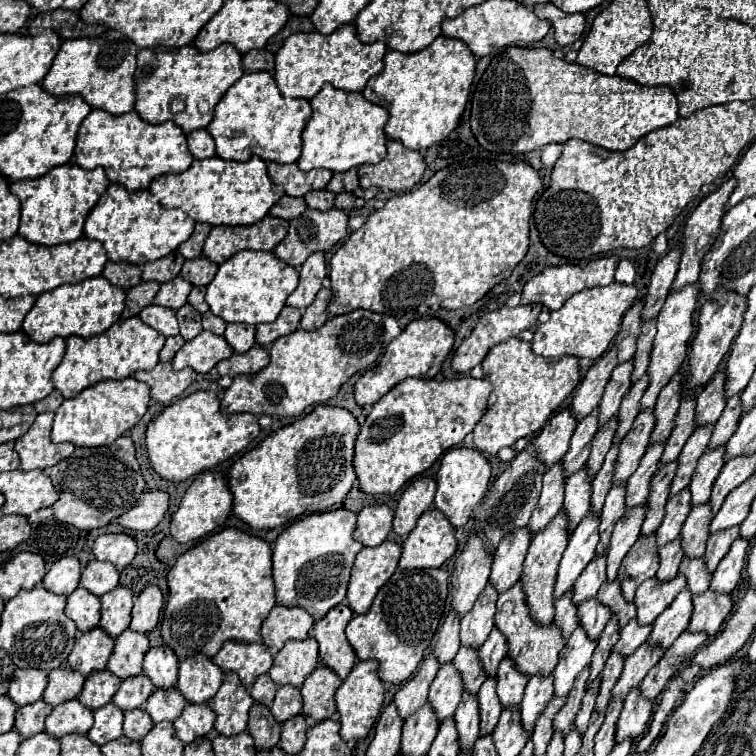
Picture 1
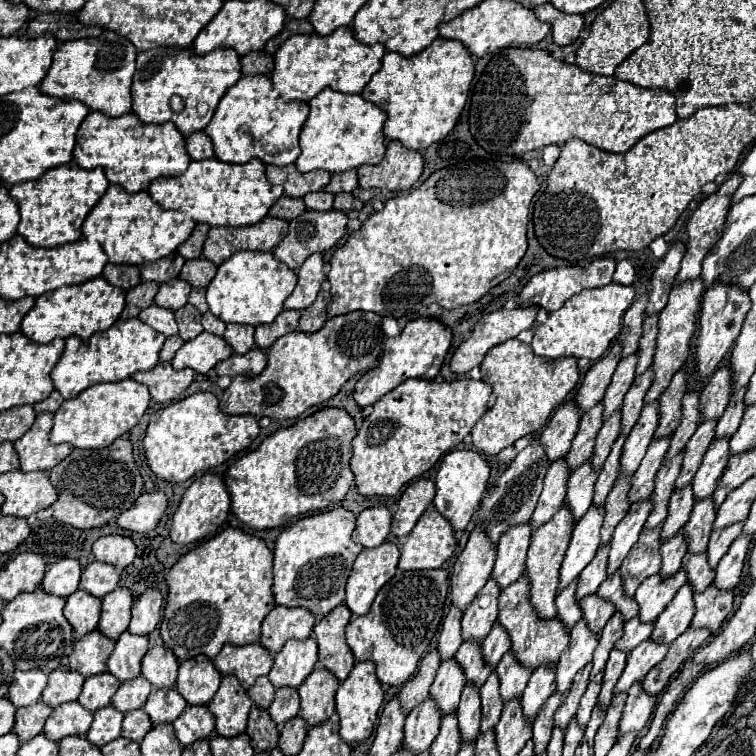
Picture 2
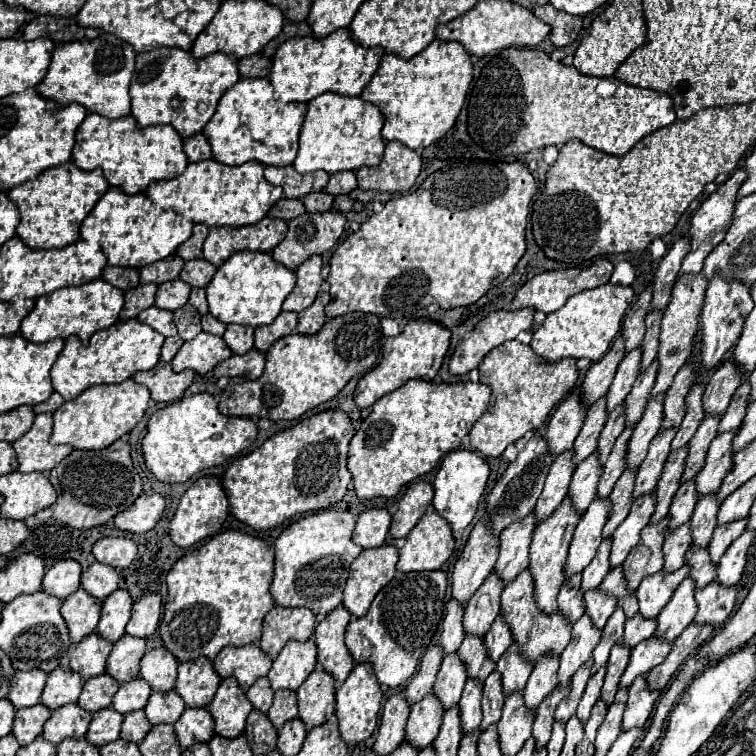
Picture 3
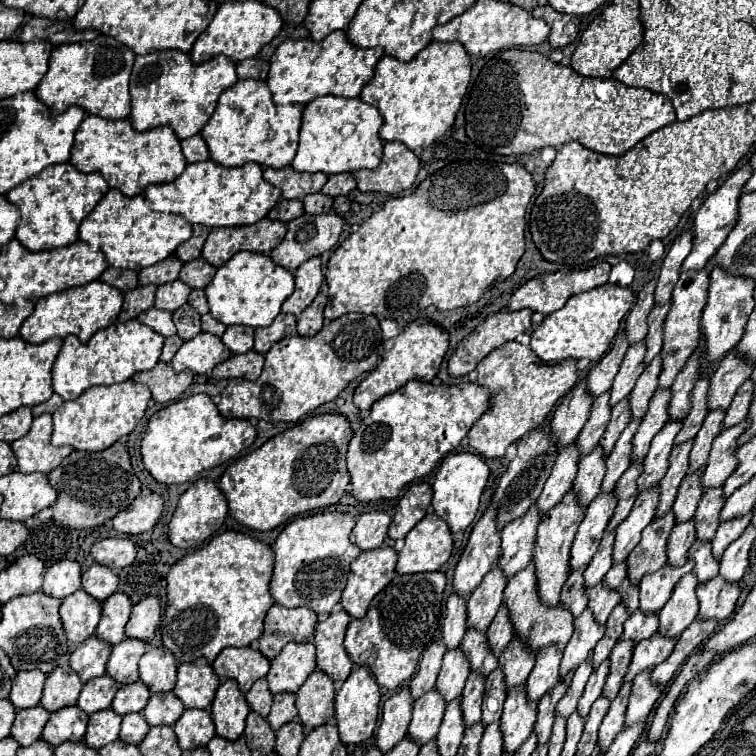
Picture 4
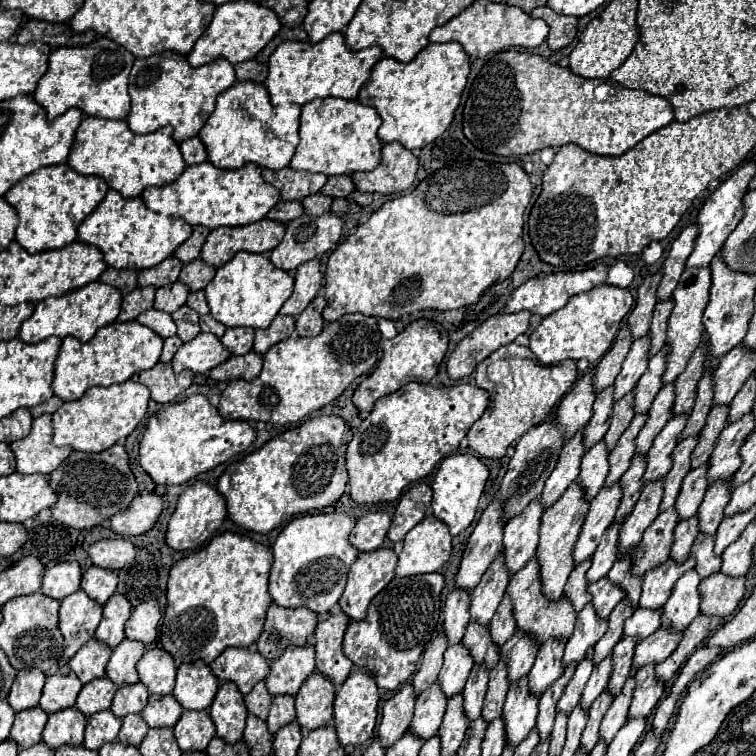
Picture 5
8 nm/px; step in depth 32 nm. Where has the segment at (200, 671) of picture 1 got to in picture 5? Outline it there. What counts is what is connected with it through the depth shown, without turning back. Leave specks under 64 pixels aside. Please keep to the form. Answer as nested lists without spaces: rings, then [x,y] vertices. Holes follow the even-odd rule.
[[[202,660],[182,664],[178,668],[172,694],[184,710],[206,710],[212,704],[216,692],[218,678],[210,672],[210,668]]]

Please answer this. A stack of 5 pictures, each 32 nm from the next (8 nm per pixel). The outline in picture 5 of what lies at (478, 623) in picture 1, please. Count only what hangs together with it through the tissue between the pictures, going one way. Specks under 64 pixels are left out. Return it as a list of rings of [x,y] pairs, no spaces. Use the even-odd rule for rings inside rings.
[[[500,554],[490,566],[488,572],[484,572],[480,584],[472,590],[472,606],[470,614],[480,624],[490,624],[502,596],[504,588],[508,586],[508,568],[504,568],[504,554]]]

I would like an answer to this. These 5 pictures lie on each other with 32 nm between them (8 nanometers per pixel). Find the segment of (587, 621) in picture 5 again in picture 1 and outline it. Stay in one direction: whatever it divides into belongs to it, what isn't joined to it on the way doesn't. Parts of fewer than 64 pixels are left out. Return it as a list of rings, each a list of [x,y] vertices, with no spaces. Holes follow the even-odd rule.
[[[578,624],[578,628],[568,638],[568,644],[560,652],[560,660],[554,668],[554,694],[556,696],[560,698],[568,696],[574,684],[574,678],[590,664],[594,648],[596,648],[596,640],[588,638],[584,628],[580,628]]]

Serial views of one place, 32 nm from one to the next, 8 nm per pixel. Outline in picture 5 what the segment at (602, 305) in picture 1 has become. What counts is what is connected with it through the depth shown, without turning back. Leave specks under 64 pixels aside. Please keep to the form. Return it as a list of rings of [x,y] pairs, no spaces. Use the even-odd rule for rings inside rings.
[[[602,284],[590,292],[576,294],[568,300],[564,308],[546,316],[534,328],[534,332],[530,334],[530,350],[544,366],[552,366],[568,358],[572,360],[586,358],[590,362],[598,362],[612,346],[616,332],[620,330],[620,322],[632,310],[632,306],[634,306],[634,298],[628,288]]]

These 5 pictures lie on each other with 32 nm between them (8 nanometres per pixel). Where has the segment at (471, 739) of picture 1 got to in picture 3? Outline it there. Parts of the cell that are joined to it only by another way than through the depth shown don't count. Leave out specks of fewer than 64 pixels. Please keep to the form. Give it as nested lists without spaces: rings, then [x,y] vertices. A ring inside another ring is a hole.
[[[466,680],[462,698],[458,702],[464,732],[470,732],[472,728],[480,726],[480,720],[482,720],[482,712],[480,712],[482,696],[480,696],[480,692],[482,692],[482,684],[476,684],[476,680]]]

